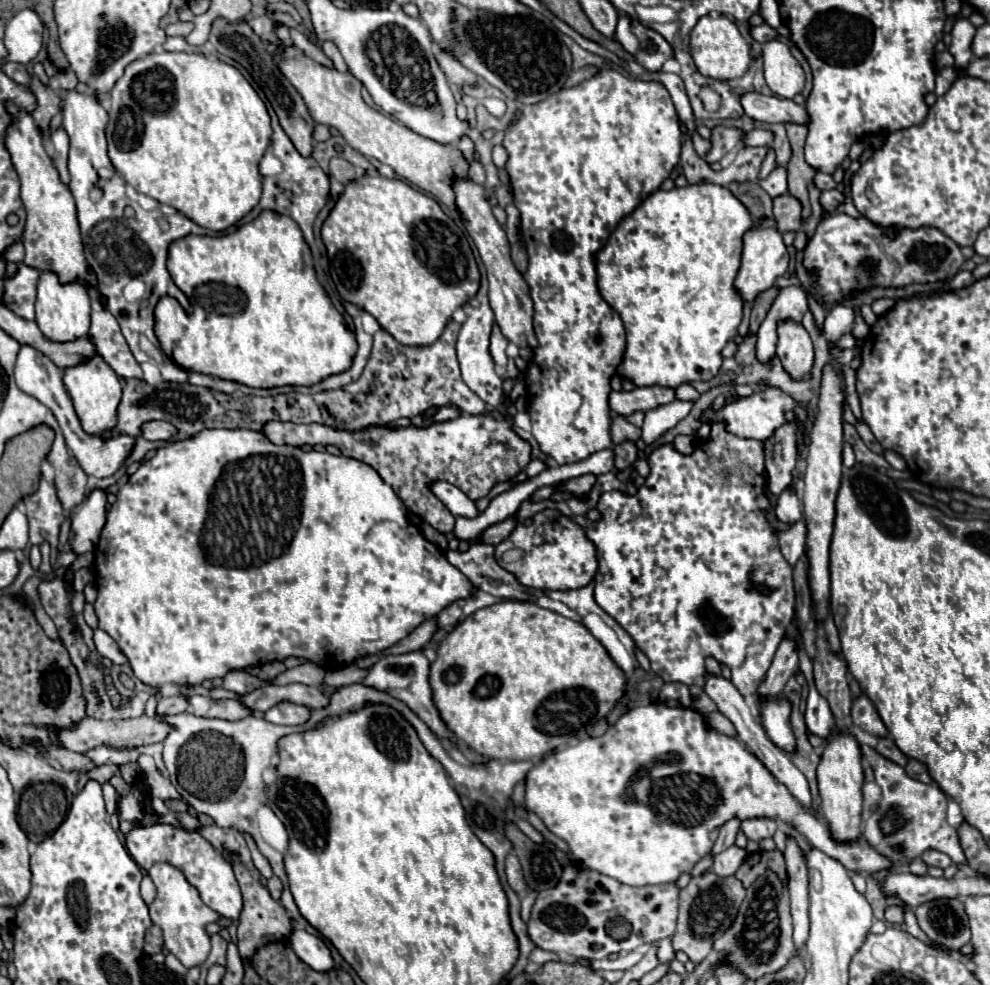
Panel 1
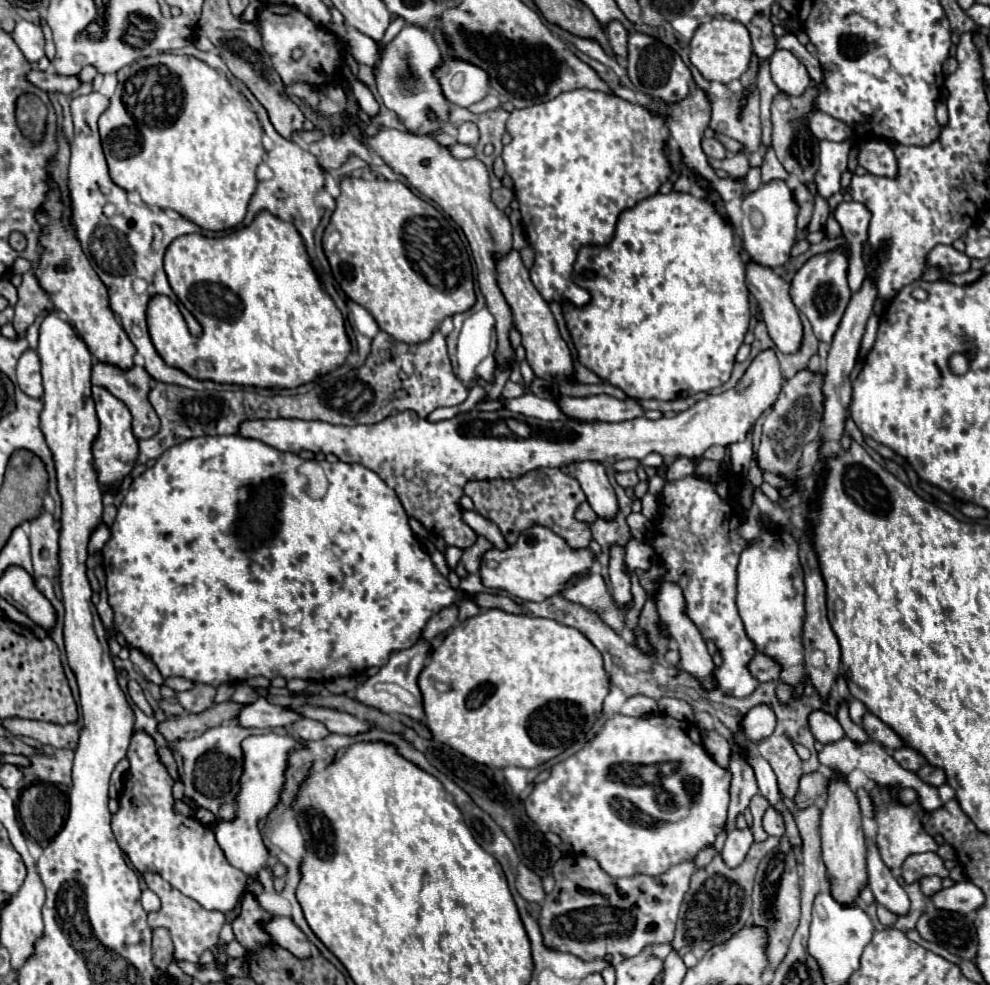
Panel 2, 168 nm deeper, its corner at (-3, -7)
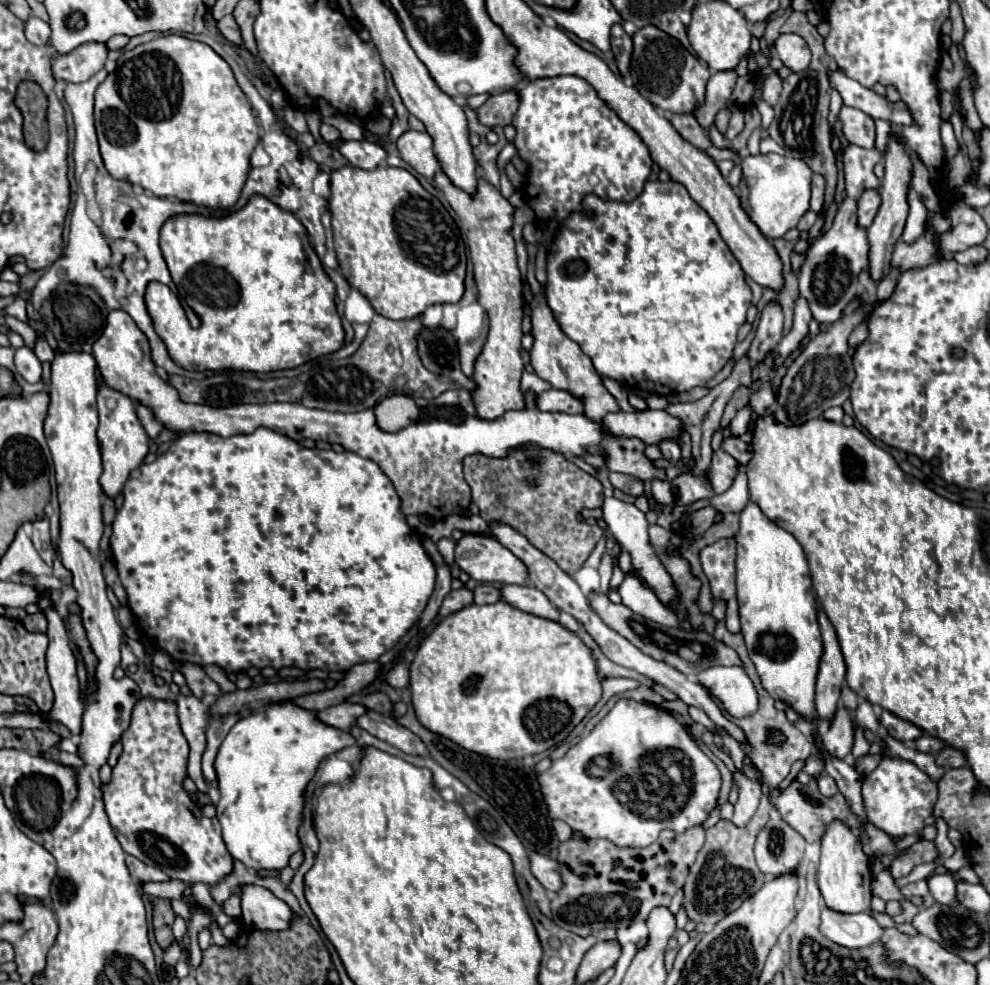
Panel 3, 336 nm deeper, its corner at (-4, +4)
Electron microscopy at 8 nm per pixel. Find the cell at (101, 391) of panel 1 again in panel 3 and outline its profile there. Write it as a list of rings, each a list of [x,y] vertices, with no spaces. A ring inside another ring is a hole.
[[[104,384],[98,390],[98,412],[100,412],[98,442],[100,442],[102,468],[104,468],[104,472],[100,476],[100,486],[104,488],[106,496],[116,498],[122,492],[122,488],[128,480],[128,474],[144,462],[144,458],[148,454],[148,440],[150,438],[144,432],[144,428],[136,416],[134,402],[128,396],[106,388]]]

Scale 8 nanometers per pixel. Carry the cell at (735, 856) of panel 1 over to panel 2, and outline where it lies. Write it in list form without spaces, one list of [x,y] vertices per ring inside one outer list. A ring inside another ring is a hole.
[[[735,829],[735,831],[731,831],[727,835],[725,847],[721,851],[721,857],[727,863],[727,867],[731,867],[731,869],[739,867],[743,863],[743,857],[747,855],[751,843],[753,843],[753,833],[749,829],[743,829],[743,831]]]

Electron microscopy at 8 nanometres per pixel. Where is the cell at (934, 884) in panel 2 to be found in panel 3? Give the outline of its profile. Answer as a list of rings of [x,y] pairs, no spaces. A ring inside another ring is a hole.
[[[940,874],[940,876],[932,876],[928,880],[928,888],[934,896],[934,900],[942,906],[960,906],[958,898],[956,898],[956,880],[950,874]]]

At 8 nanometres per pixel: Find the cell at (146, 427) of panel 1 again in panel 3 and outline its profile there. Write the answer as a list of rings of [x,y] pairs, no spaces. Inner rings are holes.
[[[136,404],[136,414],[138,414],[138,418],[140,418],[144,430],[148,432],[148,436],[150,436],[152,440],[156,440],[158,434],[162,432],[162,426],[160,426],[160,422],[154,418],[154,414],[152,414],[148,408],[140,406],[140,404]]]

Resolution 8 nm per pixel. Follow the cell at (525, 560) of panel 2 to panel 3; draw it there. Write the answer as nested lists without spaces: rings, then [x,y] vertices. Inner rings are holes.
[[[464,534],[456,542],[456,564],[472,580],[478,582],[498,582],[498,584],[528,584],[528,572],[520,558],[516,558],[508,548],[504,548],[494,536],[484,534]]]

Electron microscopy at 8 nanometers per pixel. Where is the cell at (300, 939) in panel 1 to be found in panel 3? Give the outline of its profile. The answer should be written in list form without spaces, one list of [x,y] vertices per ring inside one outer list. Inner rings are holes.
[[[242,886],[242,918],[248,928],[286,930],[292,920],[292,910],[262,886]]]

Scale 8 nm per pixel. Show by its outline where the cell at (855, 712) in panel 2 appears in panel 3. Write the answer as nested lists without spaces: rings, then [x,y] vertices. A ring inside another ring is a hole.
[[[862,702],[862,704],[858,704],[858,708],[856,708],[856,720],[858,720],[860,726],[868,728],[870,732],[878,732],[878,728],[880,728],[878,716],[876,716],[874,706],[872,706],[870,702]]]

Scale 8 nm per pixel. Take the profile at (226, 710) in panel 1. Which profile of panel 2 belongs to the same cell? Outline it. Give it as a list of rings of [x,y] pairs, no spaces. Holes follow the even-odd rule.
[[[259,697],[253,703],[243,705],[243,713],[239,713],[239,717],[235,717],[237,725],[243,727],[261,727],[261,729],[269,729],[269,727],[287,727],[291,723],[295,723],[299,719],[297,713],[279,707],[279,705],[271,705],[265,697]]]

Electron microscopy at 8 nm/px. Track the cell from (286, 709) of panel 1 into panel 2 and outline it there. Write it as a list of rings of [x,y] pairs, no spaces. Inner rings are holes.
[[[299,719],[291,727],[301,739],[323,739],[323,737],[329,735],[327,727],[319,721],[313,721],[313,719]]]

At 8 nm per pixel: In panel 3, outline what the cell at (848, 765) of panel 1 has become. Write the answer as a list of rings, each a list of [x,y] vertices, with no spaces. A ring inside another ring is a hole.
[[[834,820],[822,838],[822,856],[818,866],[818,888],[830,910],[842,914],[856,914],[870,910],[872,898],[872,872],[870,858],[864,854],[858,836],[840,820]]]

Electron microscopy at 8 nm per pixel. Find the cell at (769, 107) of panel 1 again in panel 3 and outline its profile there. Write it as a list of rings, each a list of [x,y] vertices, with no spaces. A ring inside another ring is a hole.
[[[842,106],[840,122],[842,122],[842,134],[846,136],[848,142],[862,148],[874,148],[876,130],[874,130],[874,120],[868,114],[856,108]]]

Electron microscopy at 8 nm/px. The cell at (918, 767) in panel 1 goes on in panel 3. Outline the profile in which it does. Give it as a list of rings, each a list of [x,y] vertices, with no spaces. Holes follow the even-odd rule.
[[[946,746],[938,756],[936,762],[942,768],[960,768],[966,764],[966,754],[962,750],[956,750],[954,746]]]

